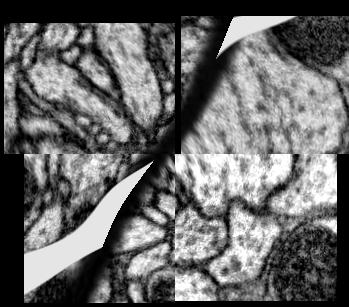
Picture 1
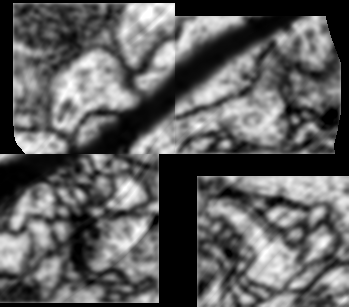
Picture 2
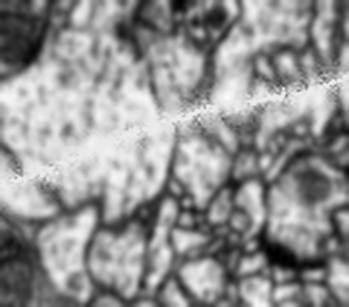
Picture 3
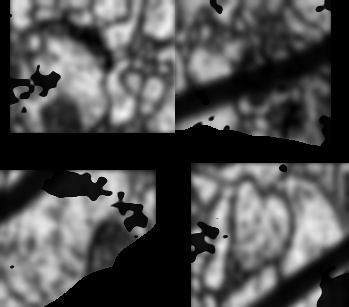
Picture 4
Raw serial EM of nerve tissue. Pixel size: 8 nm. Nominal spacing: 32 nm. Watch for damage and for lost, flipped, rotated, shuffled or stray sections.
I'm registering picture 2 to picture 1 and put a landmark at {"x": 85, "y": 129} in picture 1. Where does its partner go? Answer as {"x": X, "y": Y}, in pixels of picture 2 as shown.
{"x": 222, "y": 249}

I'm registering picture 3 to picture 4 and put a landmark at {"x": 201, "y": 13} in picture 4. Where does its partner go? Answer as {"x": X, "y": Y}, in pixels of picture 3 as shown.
{"x": 317, "y": 147}

